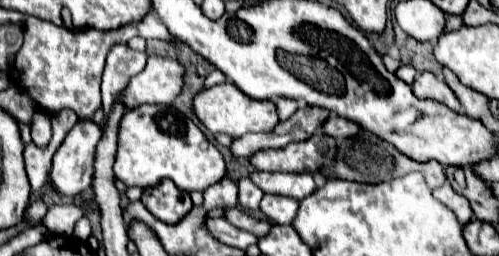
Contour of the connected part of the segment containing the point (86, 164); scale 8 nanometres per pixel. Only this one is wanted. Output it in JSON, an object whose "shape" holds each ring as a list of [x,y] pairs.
{"shape":[[[80,120],[68,132],[66,140],[56,150],[56,154],[52,158],[52,168],[50,168],[50,184],[58,194],[78,196],[78,194],[82,194],[84,190],[90,188],[92,174],[94,174],[94,154],[96,154],[96,144],[98,144],[100,138],[102,138],[102,130],[92,120]]]}

